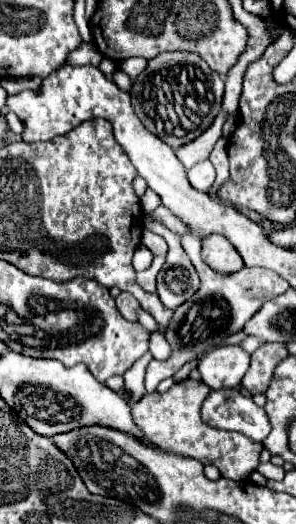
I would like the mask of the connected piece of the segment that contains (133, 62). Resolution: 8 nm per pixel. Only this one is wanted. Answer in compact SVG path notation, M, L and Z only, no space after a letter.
M128 58L124 62L120 62L120 68L134 80L138 74L142 74L142 70L146 70L148 66L148 60L144 58Z

